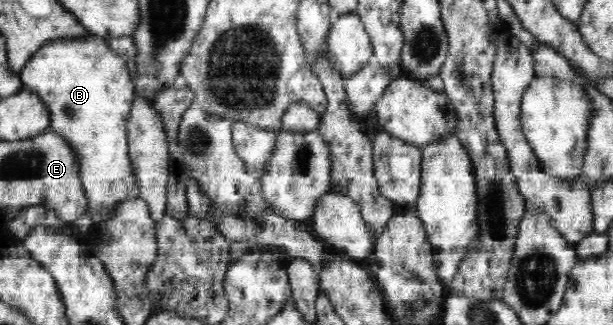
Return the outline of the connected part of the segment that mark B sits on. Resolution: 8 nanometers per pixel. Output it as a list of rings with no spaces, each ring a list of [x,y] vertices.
[[[96,35],[96,38],[80,38],[80,42],[74,42],[74,39],[68,39],[68,42],[52,42],[52,46],[44,45],[44,50],[40,50],[40,54],[36,54],[36,58],[32,58],[31,61],[28,62],[28,66],[24,66],[24,69],[19,75],[20,79],[22,79],[24,89],[36,93],[41,98],[41,101],[44,102],[45,108],[48,109],[49,131],[60,135],[77,155],[79,177],[81,185],[84,187],[85,197],[87,198],[87,210],[92,213],[94,224],[103,223],[105,219],[108,219],[110,211],[112,211],[121,200],[139,197],[139,190],[134,180],[132,163],[129,157],[127,132],[127,121],[130,120],[132,102],[136,97],[135,86],[133,79],[130,77],[127,62],[114,52],[114,50],[109,49],[107,41]]]

